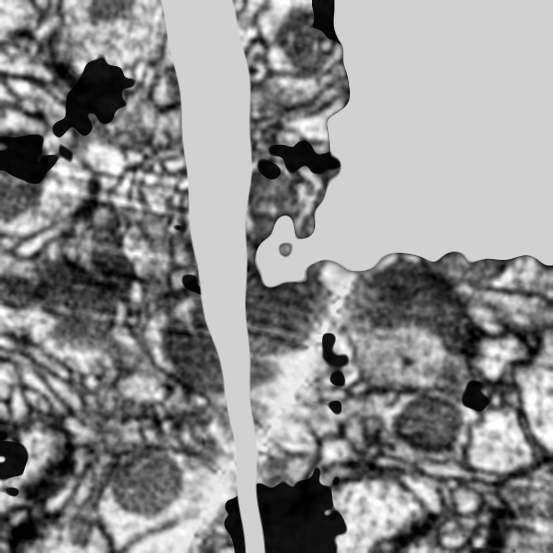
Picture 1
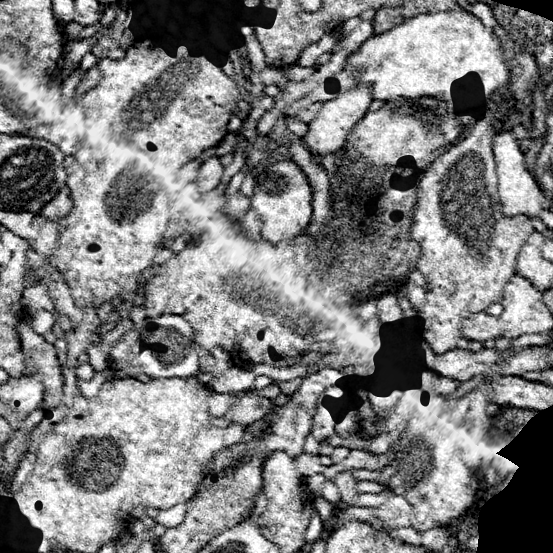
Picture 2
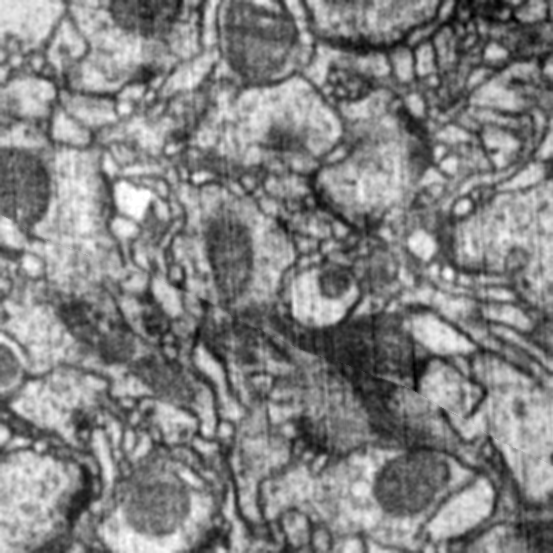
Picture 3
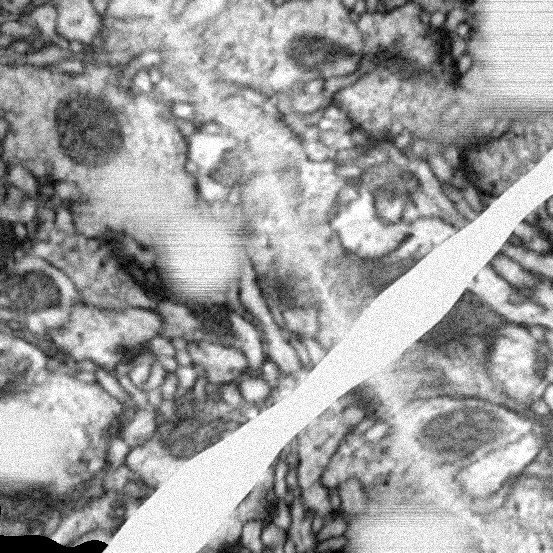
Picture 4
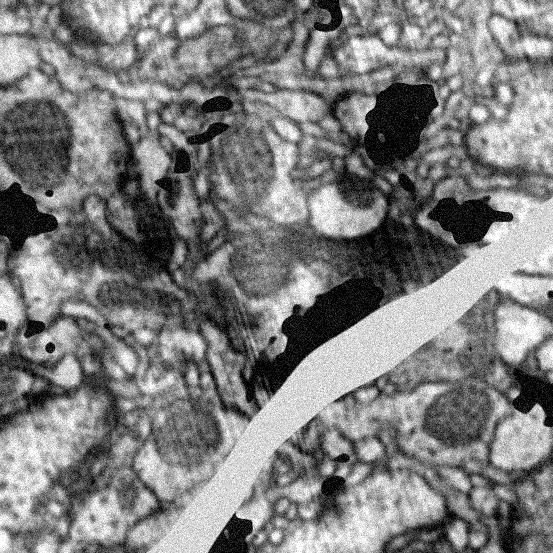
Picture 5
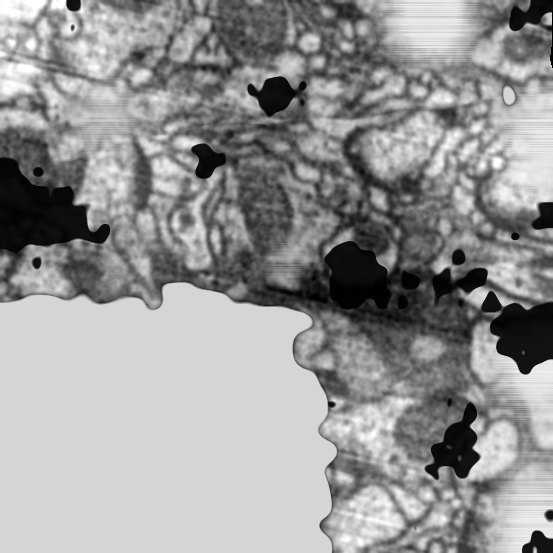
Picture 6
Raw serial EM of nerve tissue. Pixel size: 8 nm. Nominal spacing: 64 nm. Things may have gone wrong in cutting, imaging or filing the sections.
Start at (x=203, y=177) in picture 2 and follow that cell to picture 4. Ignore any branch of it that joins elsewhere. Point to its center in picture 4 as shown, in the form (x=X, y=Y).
(x=338, y=140)

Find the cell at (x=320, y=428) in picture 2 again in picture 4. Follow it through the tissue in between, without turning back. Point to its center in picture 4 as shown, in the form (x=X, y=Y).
(x=225, y=364)

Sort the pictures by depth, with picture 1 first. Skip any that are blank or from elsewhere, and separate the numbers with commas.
1, 5, 6, 3, 4, 2

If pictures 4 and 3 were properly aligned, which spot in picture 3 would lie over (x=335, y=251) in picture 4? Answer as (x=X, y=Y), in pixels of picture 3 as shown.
(x=286, y=325)

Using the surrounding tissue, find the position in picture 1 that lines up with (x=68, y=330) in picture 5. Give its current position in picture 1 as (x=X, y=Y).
(x=14, y=369)

